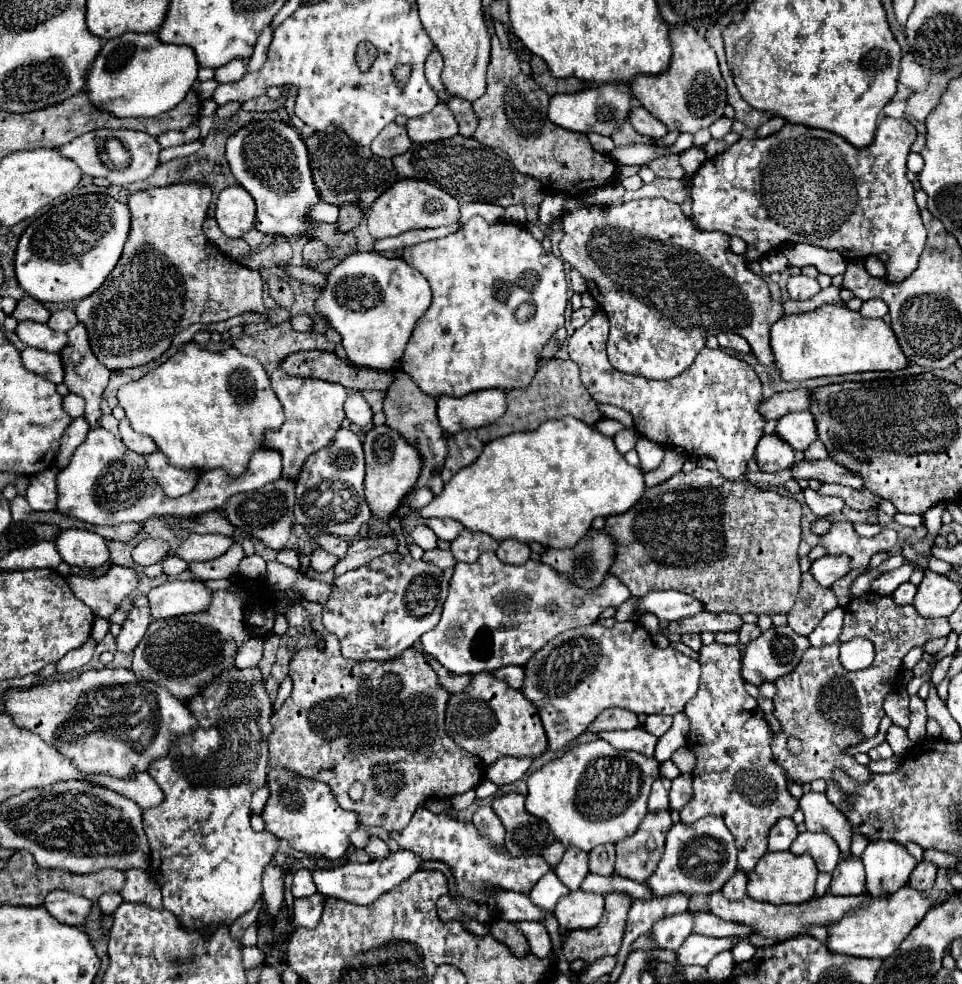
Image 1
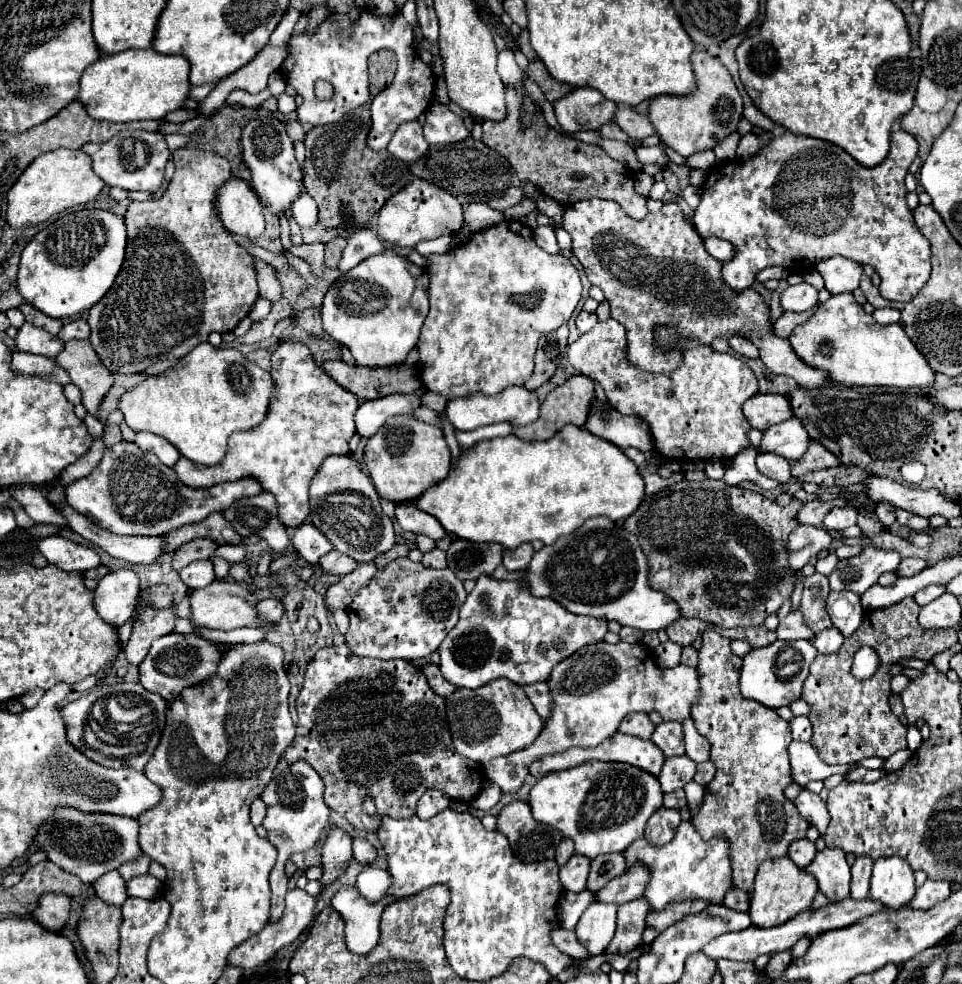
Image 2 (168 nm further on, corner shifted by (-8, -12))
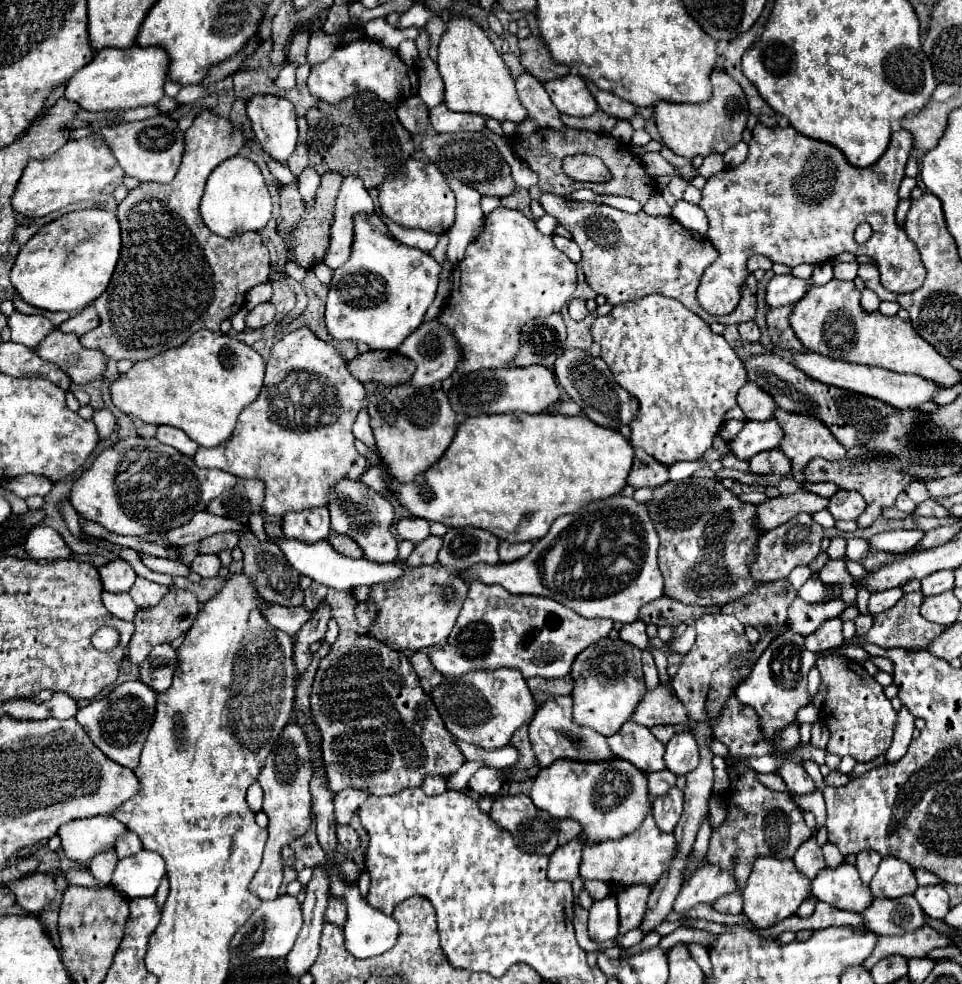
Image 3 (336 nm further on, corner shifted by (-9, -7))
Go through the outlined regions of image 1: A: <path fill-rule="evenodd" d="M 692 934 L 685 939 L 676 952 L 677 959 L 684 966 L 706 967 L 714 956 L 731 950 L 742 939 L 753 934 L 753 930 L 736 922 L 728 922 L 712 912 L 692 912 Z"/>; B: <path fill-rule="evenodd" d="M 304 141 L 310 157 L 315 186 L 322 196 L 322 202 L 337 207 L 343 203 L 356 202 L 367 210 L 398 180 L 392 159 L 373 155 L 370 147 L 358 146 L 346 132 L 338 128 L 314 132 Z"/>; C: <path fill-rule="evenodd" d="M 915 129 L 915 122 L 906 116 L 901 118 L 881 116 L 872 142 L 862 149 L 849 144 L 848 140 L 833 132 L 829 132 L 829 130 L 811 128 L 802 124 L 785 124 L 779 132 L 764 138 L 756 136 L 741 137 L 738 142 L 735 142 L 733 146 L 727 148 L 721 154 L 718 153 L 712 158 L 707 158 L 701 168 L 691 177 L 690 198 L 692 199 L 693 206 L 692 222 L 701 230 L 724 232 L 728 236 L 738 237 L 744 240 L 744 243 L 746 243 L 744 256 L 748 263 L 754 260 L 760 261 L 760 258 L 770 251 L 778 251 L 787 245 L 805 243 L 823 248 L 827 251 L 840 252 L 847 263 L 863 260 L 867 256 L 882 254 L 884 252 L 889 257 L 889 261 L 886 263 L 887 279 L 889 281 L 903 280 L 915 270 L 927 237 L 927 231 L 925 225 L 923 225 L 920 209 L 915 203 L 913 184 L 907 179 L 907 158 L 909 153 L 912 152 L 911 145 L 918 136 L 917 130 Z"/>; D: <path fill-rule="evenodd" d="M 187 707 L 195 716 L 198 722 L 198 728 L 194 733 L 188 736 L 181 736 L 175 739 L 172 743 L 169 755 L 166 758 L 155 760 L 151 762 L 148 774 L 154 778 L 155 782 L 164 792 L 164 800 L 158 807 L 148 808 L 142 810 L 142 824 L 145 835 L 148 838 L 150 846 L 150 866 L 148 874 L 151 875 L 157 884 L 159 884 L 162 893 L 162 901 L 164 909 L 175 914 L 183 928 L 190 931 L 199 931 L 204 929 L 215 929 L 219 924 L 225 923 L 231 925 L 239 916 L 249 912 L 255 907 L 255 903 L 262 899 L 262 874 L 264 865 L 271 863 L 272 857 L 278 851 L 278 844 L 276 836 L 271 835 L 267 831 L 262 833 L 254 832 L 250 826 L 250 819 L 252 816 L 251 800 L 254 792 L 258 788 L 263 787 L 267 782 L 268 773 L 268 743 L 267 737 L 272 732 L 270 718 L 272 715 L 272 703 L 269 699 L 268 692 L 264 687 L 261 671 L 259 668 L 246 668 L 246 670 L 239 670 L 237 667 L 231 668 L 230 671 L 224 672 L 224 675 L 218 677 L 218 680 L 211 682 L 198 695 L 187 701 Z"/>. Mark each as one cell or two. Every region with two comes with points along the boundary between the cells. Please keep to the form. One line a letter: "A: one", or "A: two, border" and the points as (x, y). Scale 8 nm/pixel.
A: two, border (692, 933), (715, 937), (736, 935), (741, 939)
B: one
C: one
D: one

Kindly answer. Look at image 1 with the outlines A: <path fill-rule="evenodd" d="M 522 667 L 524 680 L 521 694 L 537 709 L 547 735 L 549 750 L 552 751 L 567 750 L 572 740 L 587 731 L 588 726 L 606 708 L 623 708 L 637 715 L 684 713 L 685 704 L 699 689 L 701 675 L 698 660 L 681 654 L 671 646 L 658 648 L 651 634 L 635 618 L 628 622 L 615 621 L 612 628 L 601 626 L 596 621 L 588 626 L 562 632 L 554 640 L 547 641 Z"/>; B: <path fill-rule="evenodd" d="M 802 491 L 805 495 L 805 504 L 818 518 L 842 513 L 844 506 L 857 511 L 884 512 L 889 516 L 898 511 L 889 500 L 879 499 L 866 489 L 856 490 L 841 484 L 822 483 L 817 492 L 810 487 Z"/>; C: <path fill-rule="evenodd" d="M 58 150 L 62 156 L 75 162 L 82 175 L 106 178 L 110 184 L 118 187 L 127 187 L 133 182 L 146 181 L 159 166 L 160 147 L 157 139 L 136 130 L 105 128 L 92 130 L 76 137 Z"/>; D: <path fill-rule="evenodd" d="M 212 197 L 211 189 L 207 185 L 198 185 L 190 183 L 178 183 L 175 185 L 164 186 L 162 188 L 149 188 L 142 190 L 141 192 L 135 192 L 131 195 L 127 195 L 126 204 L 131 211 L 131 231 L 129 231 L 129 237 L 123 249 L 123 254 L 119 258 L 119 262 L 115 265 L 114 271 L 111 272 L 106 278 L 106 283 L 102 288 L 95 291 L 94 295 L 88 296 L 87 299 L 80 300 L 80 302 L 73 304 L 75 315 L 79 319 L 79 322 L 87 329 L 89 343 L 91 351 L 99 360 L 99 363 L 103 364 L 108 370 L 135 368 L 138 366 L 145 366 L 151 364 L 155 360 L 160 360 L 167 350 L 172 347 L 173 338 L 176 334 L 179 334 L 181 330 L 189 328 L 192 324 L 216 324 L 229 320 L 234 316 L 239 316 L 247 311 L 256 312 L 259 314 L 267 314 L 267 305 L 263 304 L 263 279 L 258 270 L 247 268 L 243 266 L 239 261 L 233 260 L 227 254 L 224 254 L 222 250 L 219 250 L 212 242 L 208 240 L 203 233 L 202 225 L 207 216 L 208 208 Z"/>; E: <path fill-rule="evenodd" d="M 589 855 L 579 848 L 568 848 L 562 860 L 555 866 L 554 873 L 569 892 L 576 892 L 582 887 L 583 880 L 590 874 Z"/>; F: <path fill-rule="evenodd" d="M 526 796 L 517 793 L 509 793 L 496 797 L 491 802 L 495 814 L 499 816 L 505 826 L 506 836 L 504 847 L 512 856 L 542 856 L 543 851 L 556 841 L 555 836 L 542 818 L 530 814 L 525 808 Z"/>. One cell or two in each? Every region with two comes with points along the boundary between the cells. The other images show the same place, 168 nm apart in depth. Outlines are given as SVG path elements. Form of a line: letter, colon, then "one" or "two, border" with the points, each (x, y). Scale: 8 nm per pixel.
A: one
B: two, border (818, 490), (823, 495), (837, 496), (845, 505)
C: one
D: one
E: one
F: one

